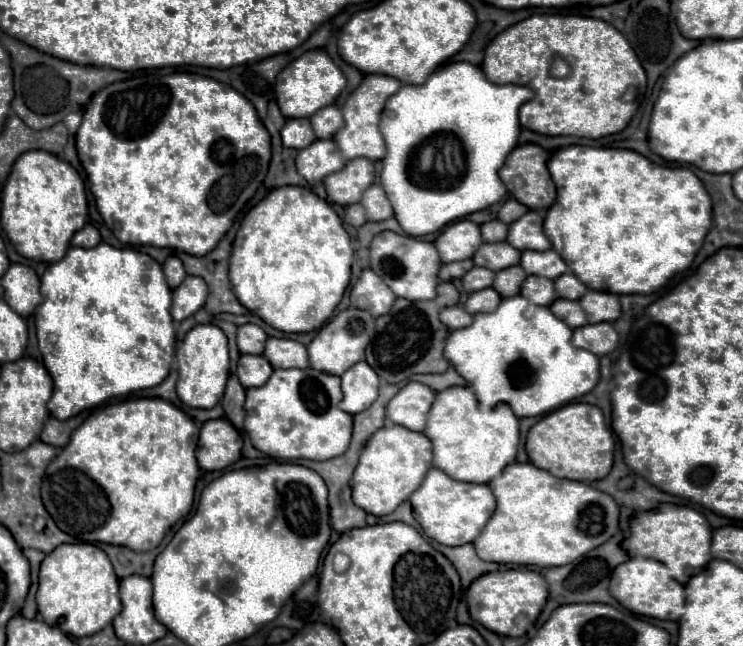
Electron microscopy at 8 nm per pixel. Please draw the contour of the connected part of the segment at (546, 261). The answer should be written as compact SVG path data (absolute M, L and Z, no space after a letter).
M526 250L526 252L522 252L520 266L526 268L528 274L544 276L544 278L550 278L550 280L556 280L558 276L568 272L566 262L554 250L546 250L546 252Z

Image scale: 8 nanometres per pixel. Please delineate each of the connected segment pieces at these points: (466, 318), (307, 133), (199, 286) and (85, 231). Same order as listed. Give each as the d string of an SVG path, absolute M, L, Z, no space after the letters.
M450 306L450 308L442 308L440 310L440 320L442 324L446 324L450 330L458 330L458 328L466 328L472 324L472 316L460 308L460 306Z
M288 120L282 128L282 142L286 148L306 148L310 146L316 136L314 136L314 130L310 126L310 120Z
M186 276L186 280L172 292L172 318L182 322L196 314L208 298L208 286L198 276Z
M86 224L72 238L72 244L74 246L80 246L80 248L94 248L98 242L100 242L100 234L98 234L98 230L92 224Z

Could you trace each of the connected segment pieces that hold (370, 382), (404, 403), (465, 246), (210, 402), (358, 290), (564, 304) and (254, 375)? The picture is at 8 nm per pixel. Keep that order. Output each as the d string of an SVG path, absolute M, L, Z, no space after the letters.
M366 362L354 364L354 368L348 368L340 378L342 378L342 392L344 392L340 408L344 412L352 416L364 412L378 398L380 378Z
M406 384L386 406L386 418L414 432L424 432L426 416L434 404L436 392L424 384Z
M458 220L450 224L450 228L444 228L444 232L438 236L434 244L440 252L442 262L472 258L482 244L480 226L470 220Z
M200 324L192 328L176 354L176 362L178 362L178 384L176 384L178 398L192 408L214 408L220 402L226 388L226 380L230 376L228 340L224 332L214 324Z
M370 268L362 272L350 292L352 306L370 312L374 318L390 312L394 300L396 296L390 292L390 288L386 288L386 284L382 284L382 280L378 280L378 276L374 276L374 272L370 272Z
M558 298L558 300L550 306L550 310L554 312L554 316L558 316L562 322L566 322L572 330L586 324L586 316L584 316L584 312L582 312L582 308L580 308L578 302Z
M242 354L238 360L238 380L244 388L254 388L266 384L272 374L272 366L264 356L246 356Z

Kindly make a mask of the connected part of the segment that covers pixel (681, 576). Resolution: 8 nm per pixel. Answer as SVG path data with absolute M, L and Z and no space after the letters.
M664 504L656 512L644 512L632 518L628 538L622 542L622 546L628 550L630 556L662 560L662 564L670 568L674 580L678 580L682 586L692 576L702 572L702 568L712 560L710 544L712 544L712 528L708 520L700 512L688 506L672 506L672 504Z

